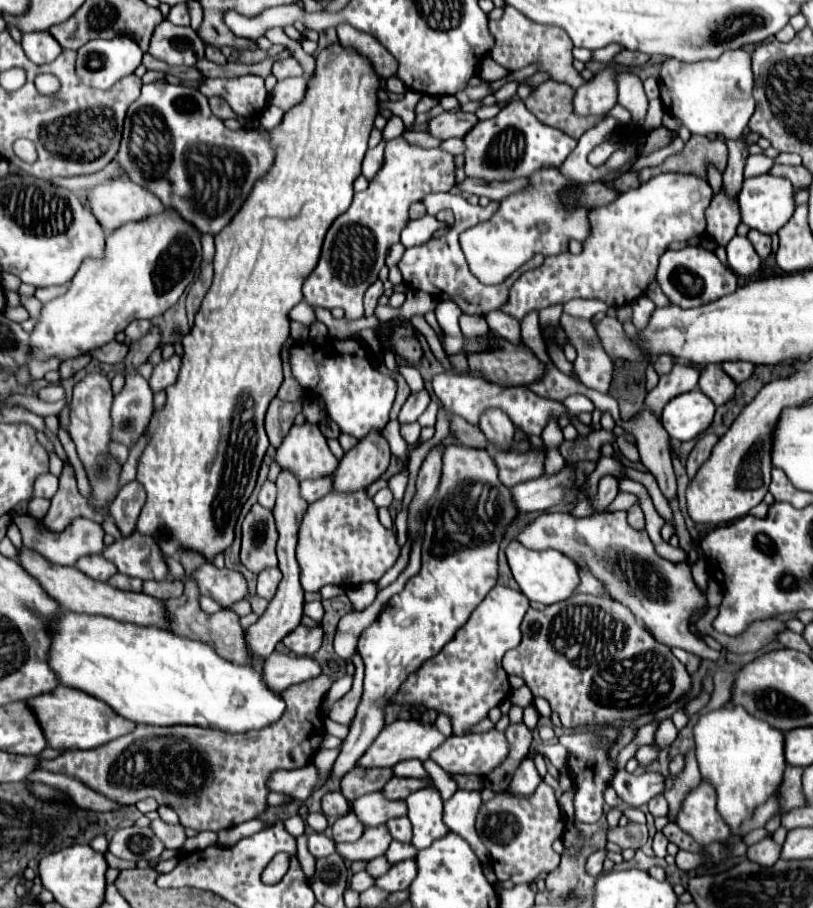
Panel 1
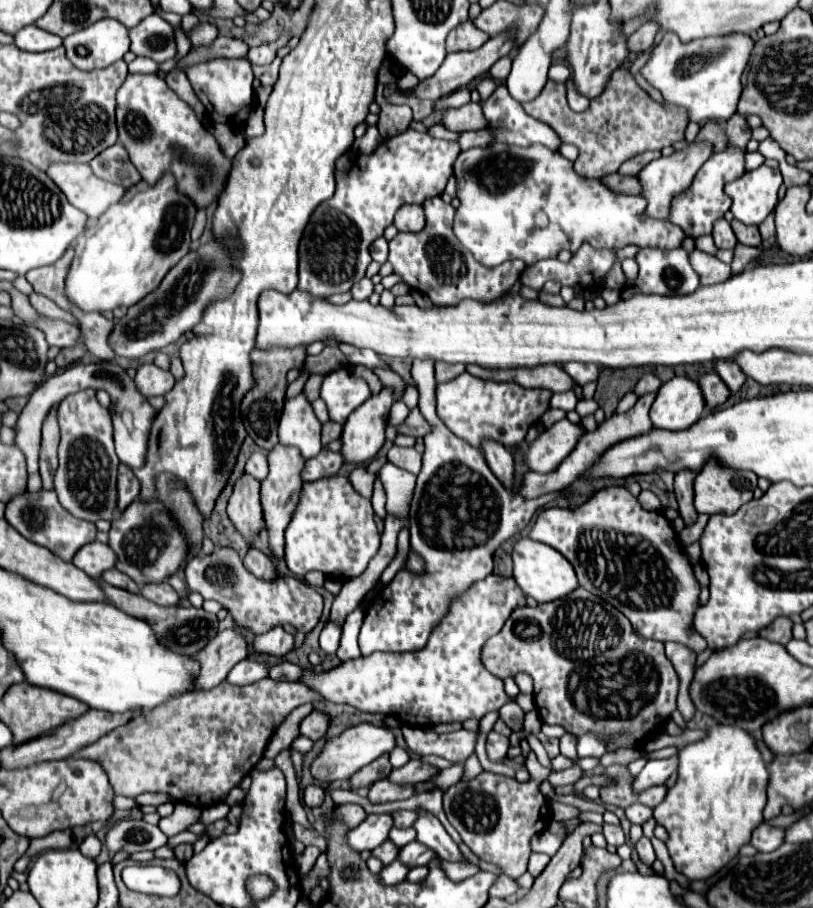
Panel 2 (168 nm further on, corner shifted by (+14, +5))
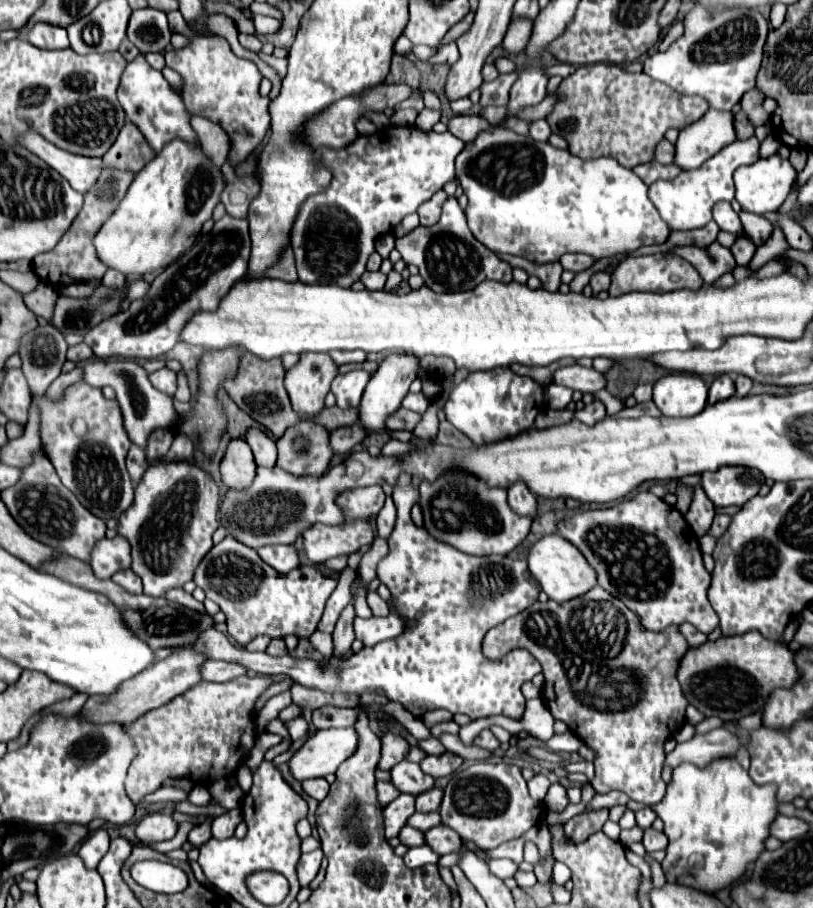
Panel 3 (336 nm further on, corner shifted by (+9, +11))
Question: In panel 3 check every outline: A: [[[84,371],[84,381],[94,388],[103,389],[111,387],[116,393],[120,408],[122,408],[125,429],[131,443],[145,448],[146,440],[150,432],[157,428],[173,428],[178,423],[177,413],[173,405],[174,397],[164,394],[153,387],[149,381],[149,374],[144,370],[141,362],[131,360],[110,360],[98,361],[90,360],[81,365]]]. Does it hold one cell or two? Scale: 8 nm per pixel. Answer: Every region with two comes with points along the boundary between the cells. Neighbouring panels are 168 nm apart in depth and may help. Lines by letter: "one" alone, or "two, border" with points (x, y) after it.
A: one

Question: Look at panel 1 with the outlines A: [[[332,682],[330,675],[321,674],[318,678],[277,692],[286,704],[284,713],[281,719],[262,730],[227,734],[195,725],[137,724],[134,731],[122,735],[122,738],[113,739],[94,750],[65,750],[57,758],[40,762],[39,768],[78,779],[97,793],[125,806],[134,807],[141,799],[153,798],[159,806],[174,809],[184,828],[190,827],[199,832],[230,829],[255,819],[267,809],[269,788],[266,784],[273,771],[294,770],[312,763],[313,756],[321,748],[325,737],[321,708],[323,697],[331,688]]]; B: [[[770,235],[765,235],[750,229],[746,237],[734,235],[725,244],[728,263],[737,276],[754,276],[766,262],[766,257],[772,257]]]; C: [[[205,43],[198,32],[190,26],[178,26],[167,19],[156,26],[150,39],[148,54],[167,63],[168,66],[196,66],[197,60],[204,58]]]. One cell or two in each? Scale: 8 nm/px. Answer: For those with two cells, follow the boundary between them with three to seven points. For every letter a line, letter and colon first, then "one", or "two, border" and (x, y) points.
A: one
B: two, border (747, 236), (755, 252), (763, 261)
C: one

